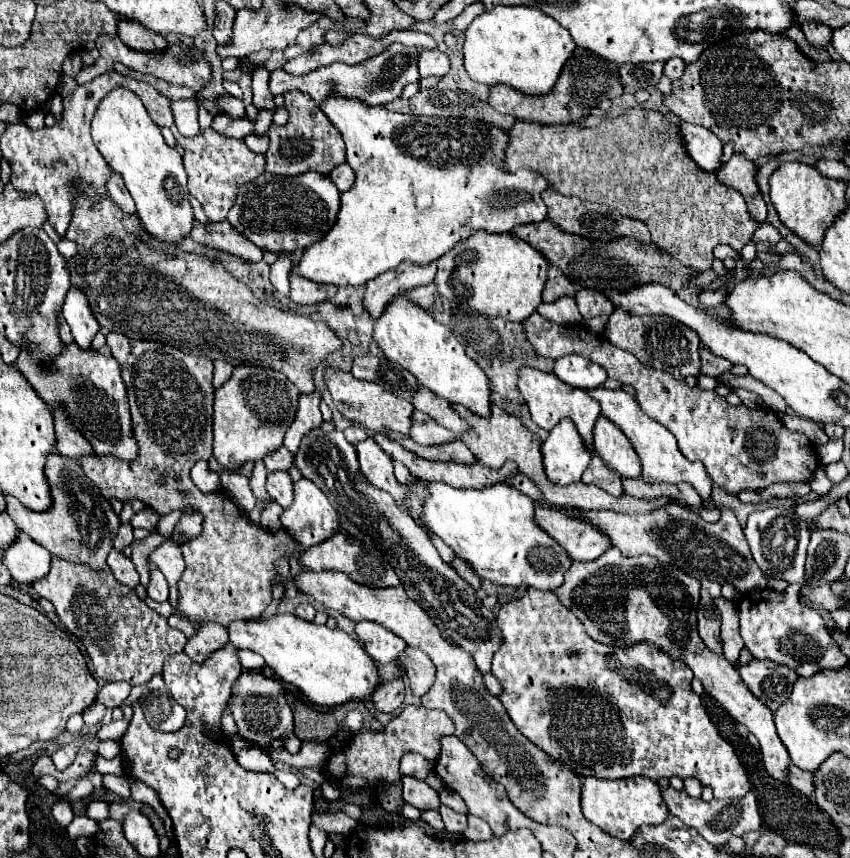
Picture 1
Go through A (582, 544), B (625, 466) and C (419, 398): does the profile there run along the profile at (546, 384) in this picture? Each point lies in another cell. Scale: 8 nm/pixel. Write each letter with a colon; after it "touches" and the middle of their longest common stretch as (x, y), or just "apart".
A: apart
B: touches (592, 435)
C: apart

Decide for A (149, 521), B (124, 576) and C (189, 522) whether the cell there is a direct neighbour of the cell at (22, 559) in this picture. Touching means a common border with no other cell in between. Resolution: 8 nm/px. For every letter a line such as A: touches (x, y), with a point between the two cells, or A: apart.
A: apart
B: apart
C: apart

